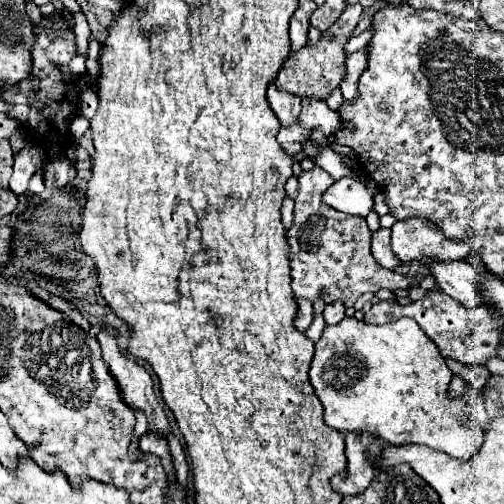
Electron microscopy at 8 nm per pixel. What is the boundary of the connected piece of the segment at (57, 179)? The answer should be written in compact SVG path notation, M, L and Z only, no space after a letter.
M54 159L44 165L44 177L46 177L46 183L54 183L54 185L62 187L62 185L70 185L74 181L76 169L70 163L70 159Z

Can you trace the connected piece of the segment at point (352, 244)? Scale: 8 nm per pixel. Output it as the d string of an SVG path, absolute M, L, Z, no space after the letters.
M314 165L314 169L302 171L298 183L300 193L294 201L294 223L286 233L290 243L294 297L316 301L322 295L326 303L342 301L346 307L352 307L356 299L368 291L376 293L378 289L410 289L416 283L412 275L384 269L372 257L370 229L364 217L350 217L324 205L322 193L334 183L330 173Z

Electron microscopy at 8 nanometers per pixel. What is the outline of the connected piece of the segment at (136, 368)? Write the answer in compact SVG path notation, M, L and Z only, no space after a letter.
M102 323L102 325L100 325L100 331L98 331L98 335L96 335L96 339L100 341L104 361L108 363L112 375L116 375L116 381L120 383L120 389L124 391L124 399L126 399L128 407L132 407L132 409L144 409L146 415L148 415L150 429L154 429L154 431L158 431L158 433L162 433L162 435L168 435L168 419L166 419L166 415L164 415L162 405L160 405L158 399L156 399L154 381L152 381L150 373L146 371L146 367L142 367L140 363L128 359L128 355L118 347L118 331L116 331L116 327Z

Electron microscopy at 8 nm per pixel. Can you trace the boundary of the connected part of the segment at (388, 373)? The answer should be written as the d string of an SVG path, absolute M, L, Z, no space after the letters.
M344 317L338 325L328 325L324 329L316 343L314 359L318 359L318 363L310 367L310 383L320 397L326 415L330 415L330 427L342 433L366 431L392 445L422 443L464 461L472 459L484 441L484 429L470 415L466 401L448 399L452 371L438 347L420 331L414 319L404 317L388 325L372 325L356 317Z

